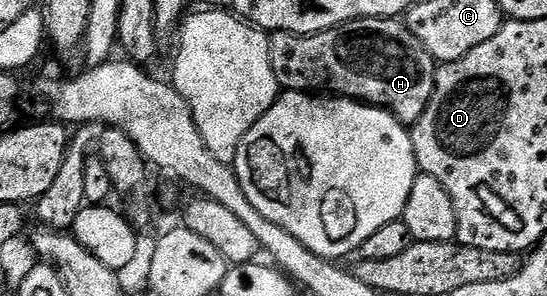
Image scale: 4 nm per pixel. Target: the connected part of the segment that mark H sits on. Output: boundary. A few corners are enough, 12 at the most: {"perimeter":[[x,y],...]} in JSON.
{"perimeter":[[400,19],[269,36],[287,92],[417,123],[438,61]]}

